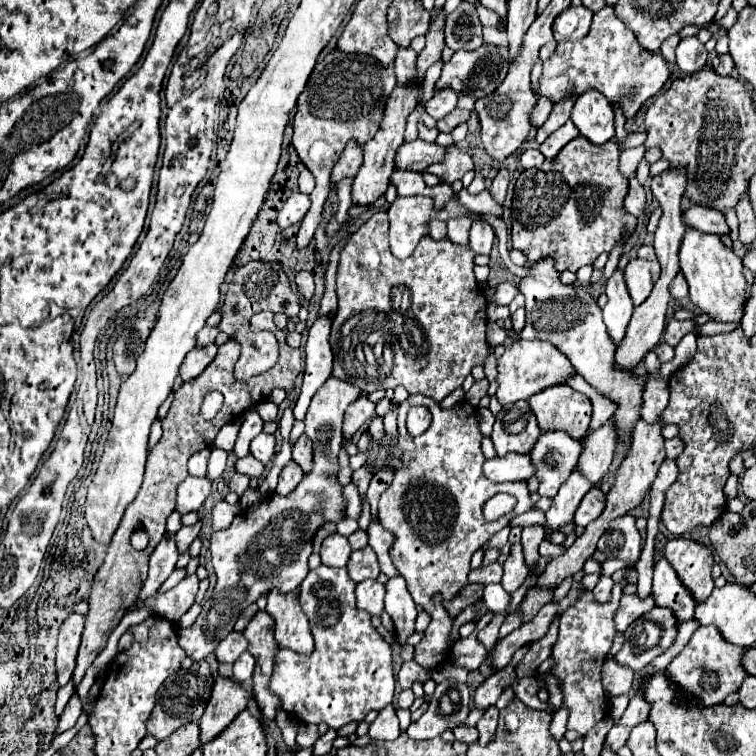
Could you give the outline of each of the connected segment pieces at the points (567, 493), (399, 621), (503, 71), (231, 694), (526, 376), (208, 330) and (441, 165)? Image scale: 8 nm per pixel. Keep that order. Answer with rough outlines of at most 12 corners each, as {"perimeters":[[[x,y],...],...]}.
{"perimeters":[[[575,467],[547,511],[547,533],[569,523],[593,485]],[[403,577],[389,579],[385,611],[397,643],[415,633],[417,609]],[[489,45],[455,51],[435,93],[487,97],[507,75],[509,57]],[[217,677],[199,723],[201,743],[213,741],[247,707],[249,693]],[[513,341],[497,359],[497,401],[567,383],[575,373],[549,341]],[[205,327],[199,331],[197,345],[205,345],[215,343],[217,327]],[[457,145],[443,161],[427,167],[443,183],[461,179],[473,159]]]}

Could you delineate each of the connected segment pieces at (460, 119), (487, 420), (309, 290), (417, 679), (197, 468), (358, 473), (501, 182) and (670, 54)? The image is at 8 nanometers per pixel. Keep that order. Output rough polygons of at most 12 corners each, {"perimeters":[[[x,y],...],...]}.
{"perimeters":[[[465,109],[451,111],[439,121],[439,131],[451,133],[469,119]],[[479,409],[479,425],[485,437],[491,435],[495,417],[489,409]],[[309,271],[295,275],[299,293],[313,297],[315,283]],[[415,661],[403,663],[397,681],[401,689],[431,679],[431,671]],[[209,449],[193,453],[189,475],[205,477]],[[373,467],[354,470],[352,482],[365,496],[373,477]],[[501,167],[491,185],[491,195],[497,203],[505,201],[509,183],[507,171]],[[678,34],[668,37],[661,45],[663,58],[675,63],[675,49],[681,38]]]}

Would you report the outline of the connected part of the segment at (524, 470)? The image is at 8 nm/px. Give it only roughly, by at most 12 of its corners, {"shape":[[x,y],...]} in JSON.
{"shape":[[529,455],[487,459],[487,479],[525,481],[535,475]]}

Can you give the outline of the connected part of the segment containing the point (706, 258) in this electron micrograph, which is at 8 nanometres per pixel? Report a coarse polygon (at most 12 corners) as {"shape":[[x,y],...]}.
{"shape":[[687,227],[679,247],[689,299],[741,321],[747,281],[719,235]]}

